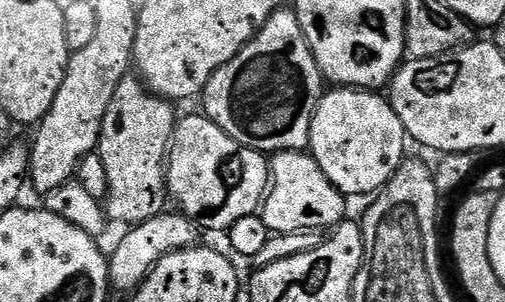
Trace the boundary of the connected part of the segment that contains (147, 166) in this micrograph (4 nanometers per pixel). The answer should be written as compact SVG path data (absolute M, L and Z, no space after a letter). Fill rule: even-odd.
M133 74L119 82L111 98L111 106L107 106L97 152L109 183L103 207L117 224L136 226L166 211L169 146L179 119L178 113L173 113L173 108L170 101L154 96Z

